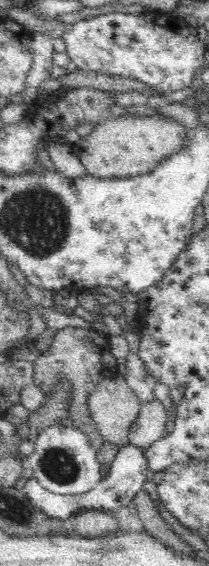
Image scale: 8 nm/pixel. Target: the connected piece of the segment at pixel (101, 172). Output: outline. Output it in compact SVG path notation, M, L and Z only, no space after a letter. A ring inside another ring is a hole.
M127 113L125 116L106 118L102 124L94 126L92 132L80 140L77 145L70 145L72 152L82 161L86 172L98 178L138 177L150 172L158 163L170 155L181 151L187 138L187 128L168 116L160 114L152 116L137 116Z

